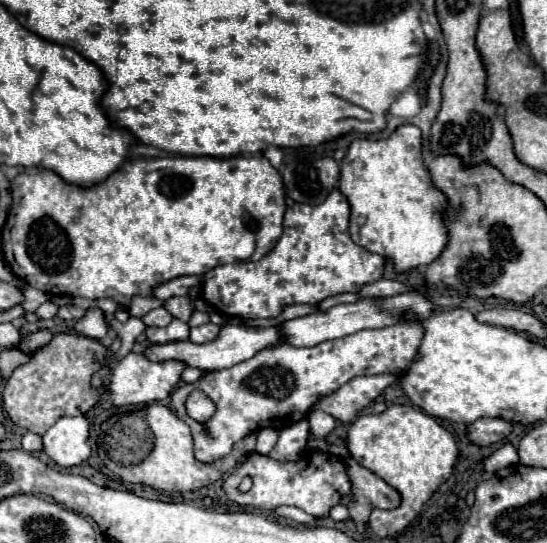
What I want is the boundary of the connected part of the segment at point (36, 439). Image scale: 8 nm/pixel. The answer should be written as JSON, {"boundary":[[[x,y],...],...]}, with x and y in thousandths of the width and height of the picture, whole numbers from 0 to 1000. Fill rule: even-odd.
{"boundary":[[[46,797],[42,801],[42,827],[46,831],[75,831],[79,827],[79,816],[75,816],[75,805],[71,801],[64,801],[64,797]]]}

